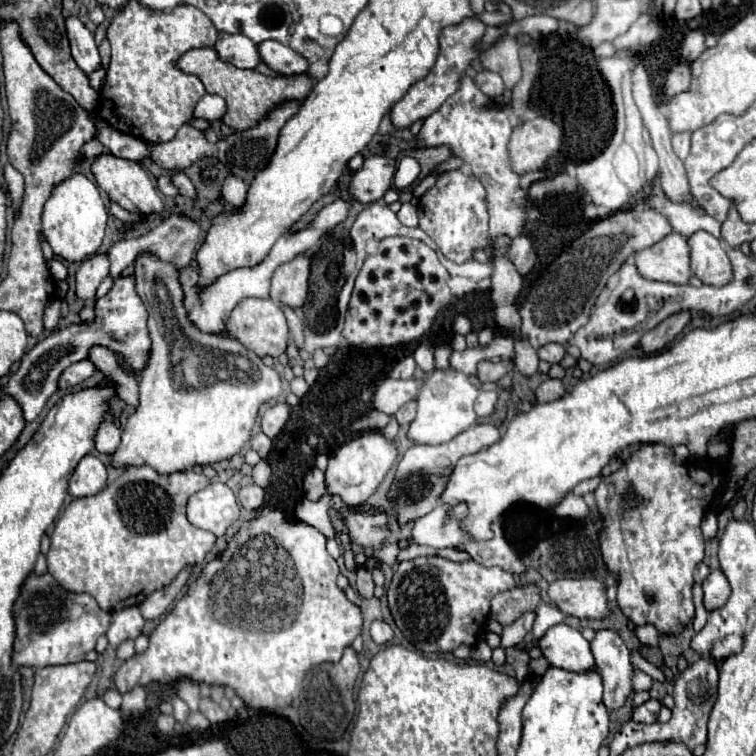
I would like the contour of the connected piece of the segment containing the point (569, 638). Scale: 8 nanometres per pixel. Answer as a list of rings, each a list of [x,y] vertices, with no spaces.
[[[557,624],[549,628],[539,640],[539,650],[549,660],[549,664],[563,670],[585,672],[595,668],[589,642],[581,636],[579,630],[567,624]]]

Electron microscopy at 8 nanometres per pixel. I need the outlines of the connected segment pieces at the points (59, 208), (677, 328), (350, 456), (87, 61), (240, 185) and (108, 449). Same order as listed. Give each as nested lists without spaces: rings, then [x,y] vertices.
[[[71,174],[67,180],[55,186],[53,194],[43,206],[43,234],[53,252],[69,262],[83,260],[95,254],[105,236],[107,210],[97,186],[85,174]]]
[[[687,310],[677,312],[677,314],[671,314],[667,320],[663,320],[661,324],[657,324],[653,330],[649,330],[649,332],[643,334],[641,348],[647,354],[665,348],[687,326],[689,320],[691,320],[691,312],[687,312]]]
[[[367,432],[347,444],[343,444],[331,458],[325,470],[325,490],[329,496],[341,496],[341,500],[355,508],[363,504],[381,484],[387,470],[397,458],[397,448],[391,440],[385,440],[379,432]]]
[[[67,16],[65,26],[67,26],[67,38],[71,42],[71,52],[75,62],[85,74],[91,74],[101,64],[93,34],[85,28],[85,24],[77,16]]]
[[[227,176],[227,180],[223,182],[223,188],[221,188],[221,196],[235,208],[243,206],[243,202],[247,198],[247,182],[237,176]]]
[[[105,420],[95,434],[95,448],[101,454],[113,454],[119,442],[121,442],[121,430],[111,420]]]

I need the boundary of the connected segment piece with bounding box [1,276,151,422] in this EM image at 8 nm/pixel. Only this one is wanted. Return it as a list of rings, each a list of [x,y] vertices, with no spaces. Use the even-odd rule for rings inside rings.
[[[133,276],[117,278],[115,286],[103,298],[97,300],[95,320],[91,324],[71,324],[63,330],[55,330],[53,334],[43,338],[35,348],[31,348],[23,356],[19,370],[11,374],[5,386],[1,386],[1,394],[11,396],[21,406],[25,422],[33,422],[51,398],[51,394],[57,390],[61,372],[69,364],[85,360],[89,348],[97,344],[107,346],[113,352],[121,352],[133,370],[143,370],[147,366],[151,352],[151,340],[147,334],[147,310],[135,292]]]

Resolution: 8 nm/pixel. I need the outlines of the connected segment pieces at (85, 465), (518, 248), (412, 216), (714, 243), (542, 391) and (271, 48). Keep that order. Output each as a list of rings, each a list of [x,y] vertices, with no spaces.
[[[87,454],[75,468],[69,480],[69,494],[73,498],[95,496],[107,486],[107,466],[93,454]]]
[[[517,236],[517,240],[511,246],[511,252],[507,252],[507,254],[511,256],[511,262],[515,264],[515,268],[521,276],[525,276],[537,260],[531,238],[527,238],[527,236]]]
[[[401,204],[401,210],[397,212],[397,218],[405,226],[417,226],[417,208],[413,204]]]
[[[699,230],[691,234],[687,242],[691,246],[691,270],[703,284],[723,286],[733,278],[731,262],[715,236]]]
[[[547,378],[545,382],[541,382],[541,386],[537,388],[537,402],[551,402],[557,400],[565,394],[563,382],[557,378]]]
[[[265,40],[257,44],[257,48],[259,48],[261,62],[267,64],[277,74],[291,76],[291,74],[301,74],[309,70],[309,62],[303,60],[303,56],[299,56],[297,52],[293,52],[291,48],[275,40]]]

